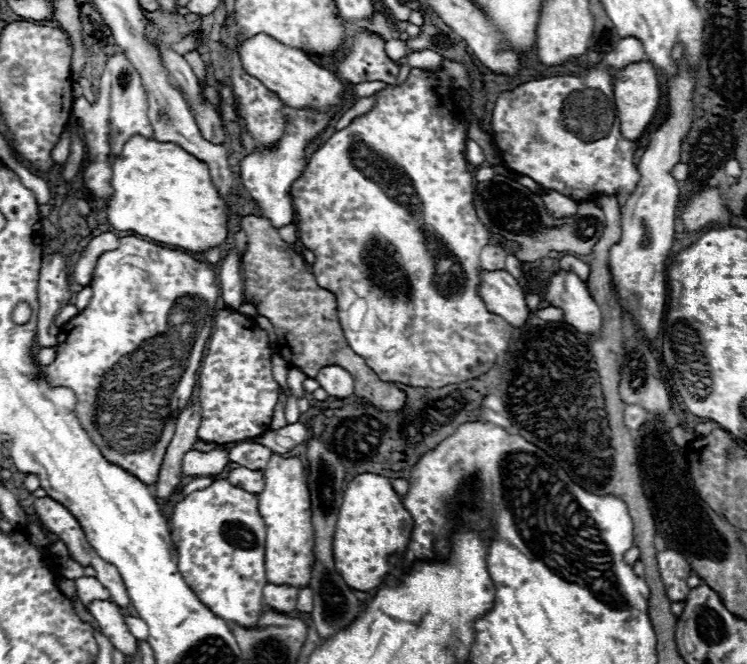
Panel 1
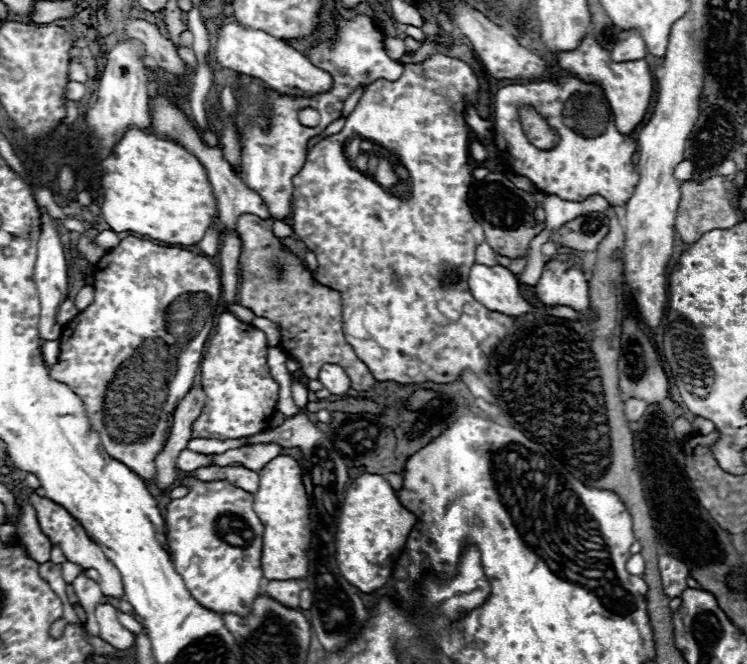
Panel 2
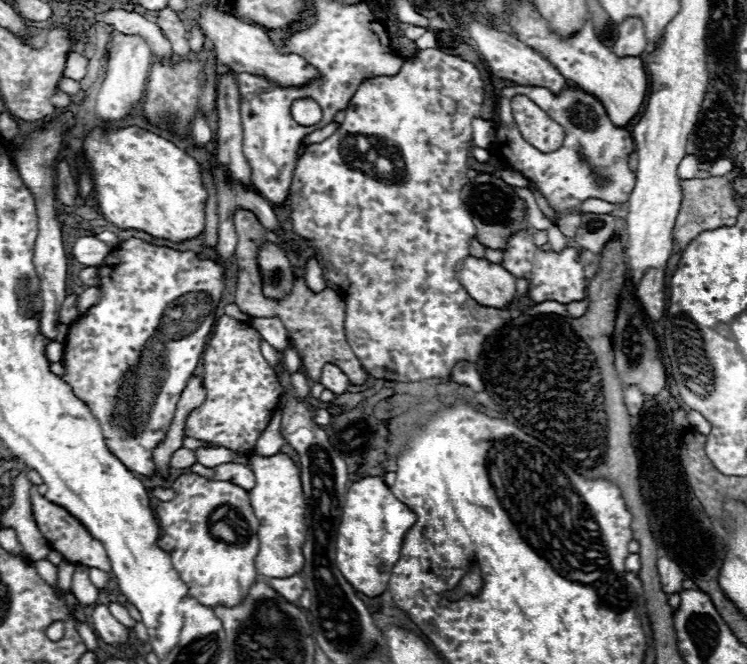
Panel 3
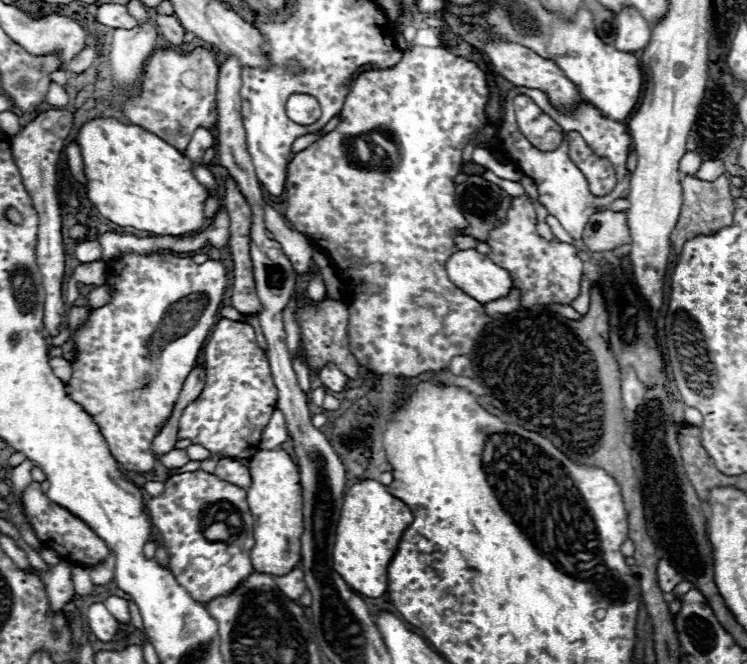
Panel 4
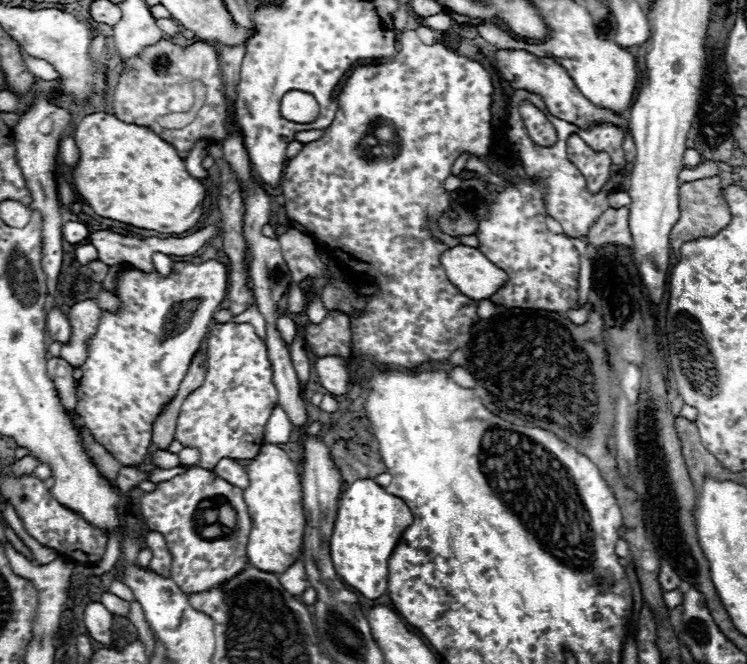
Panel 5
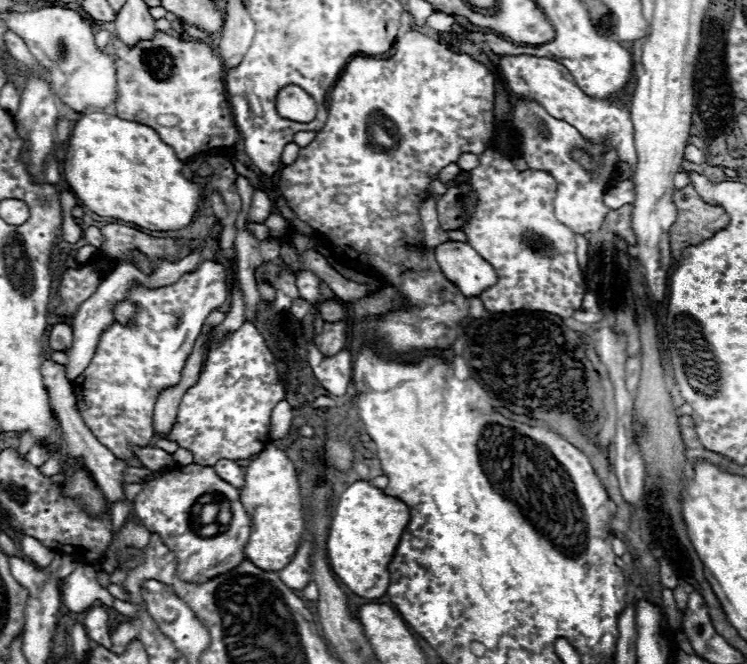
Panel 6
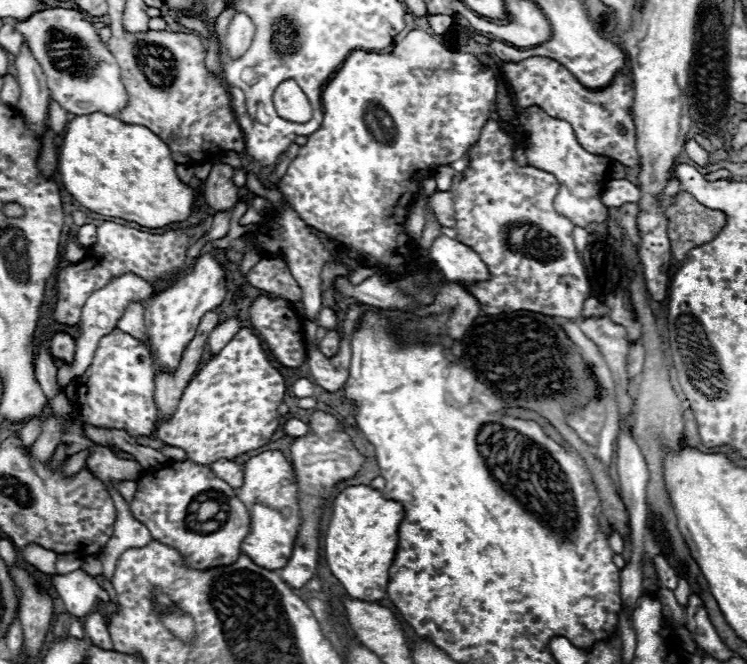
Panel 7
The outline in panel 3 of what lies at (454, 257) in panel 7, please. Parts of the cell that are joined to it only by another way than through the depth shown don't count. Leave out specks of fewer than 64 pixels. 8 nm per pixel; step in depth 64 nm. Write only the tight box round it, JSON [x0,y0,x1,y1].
[458,256,516,308]

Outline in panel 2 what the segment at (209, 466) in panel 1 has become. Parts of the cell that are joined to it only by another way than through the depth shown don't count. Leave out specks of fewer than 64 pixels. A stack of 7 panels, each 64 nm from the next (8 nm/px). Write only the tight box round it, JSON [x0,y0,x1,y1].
[176,450,210,472]

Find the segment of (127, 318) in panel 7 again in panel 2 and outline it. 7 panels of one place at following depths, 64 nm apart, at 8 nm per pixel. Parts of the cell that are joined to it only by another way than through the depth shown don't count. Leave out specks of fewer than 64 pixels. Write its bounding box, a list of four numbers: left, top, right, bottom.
[74,286,94,312]

